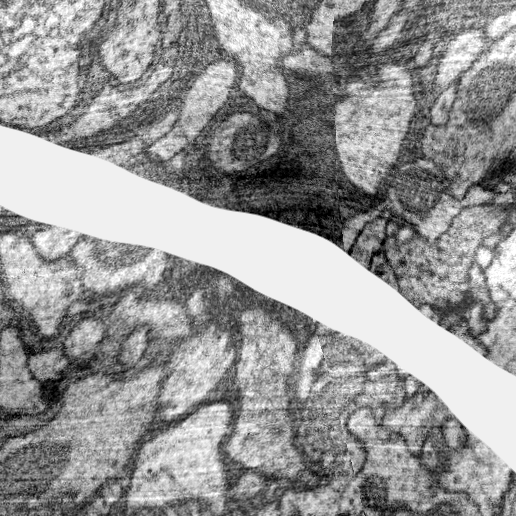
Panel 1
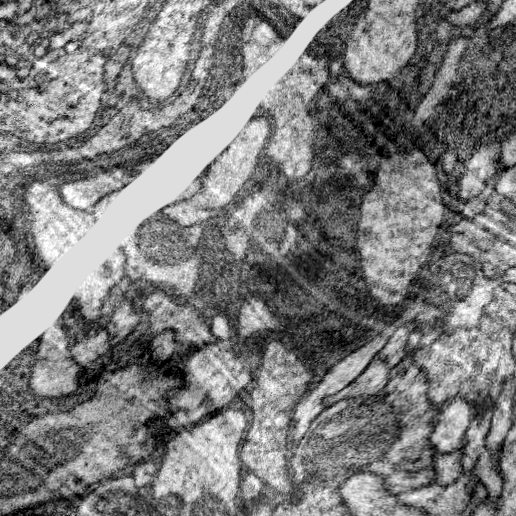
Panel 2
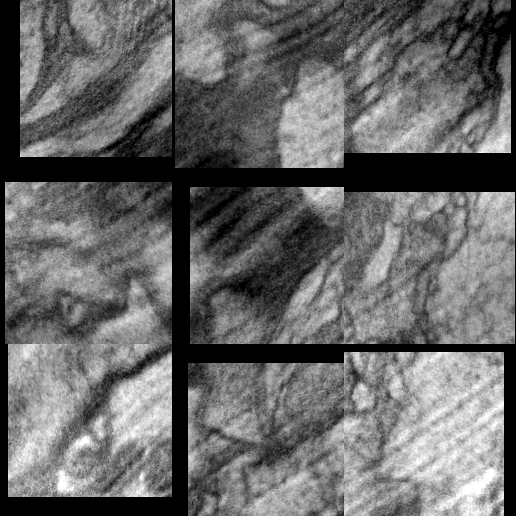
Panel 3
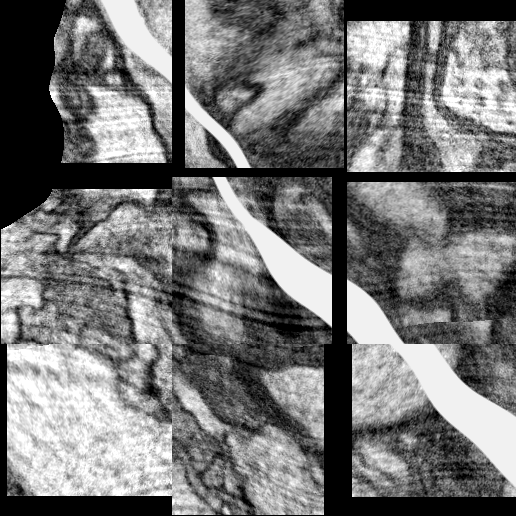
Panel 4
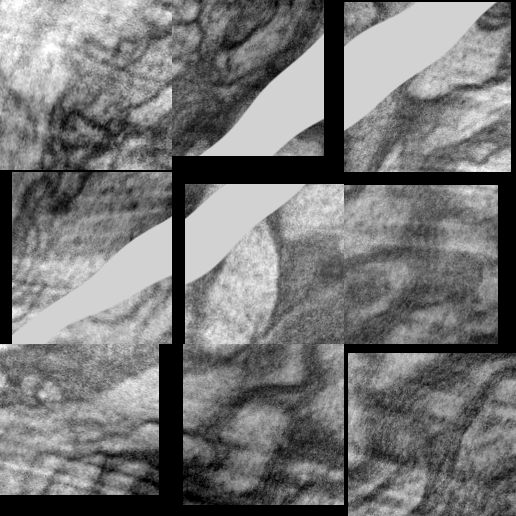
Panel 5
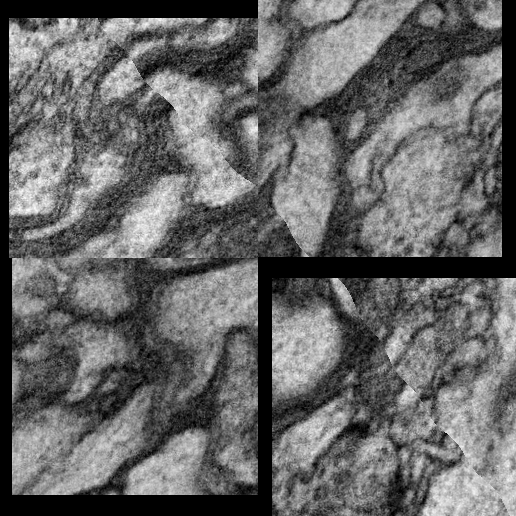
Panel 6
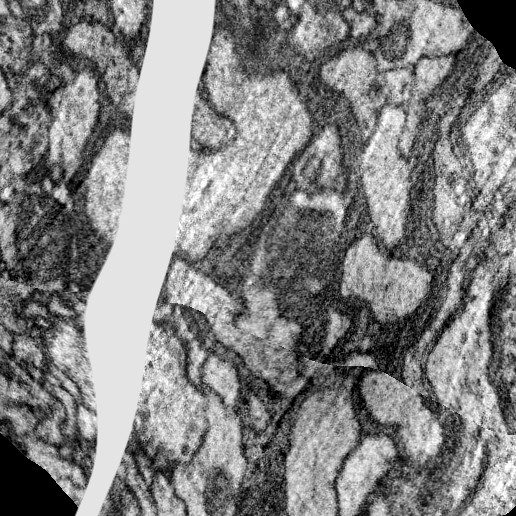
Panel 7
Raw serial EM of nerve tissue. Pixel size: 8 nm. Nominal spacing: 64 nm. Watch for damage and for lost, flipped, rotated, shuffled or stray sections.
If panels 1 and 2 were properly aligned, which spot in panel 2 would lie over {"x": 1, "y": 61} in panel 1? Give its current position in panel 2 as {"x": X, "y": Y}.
{"x": 24, "y": 73}

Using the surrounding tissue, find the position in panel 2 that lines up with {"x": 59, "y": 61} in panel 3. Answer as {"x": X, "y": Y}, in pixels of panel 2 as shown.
{"x": 116, "y": 102}

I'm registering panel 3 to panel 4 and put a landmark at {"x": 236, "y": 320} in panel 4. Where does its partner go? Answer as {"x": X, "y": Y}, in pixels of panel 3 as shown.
{"x": 264, "y": 234}

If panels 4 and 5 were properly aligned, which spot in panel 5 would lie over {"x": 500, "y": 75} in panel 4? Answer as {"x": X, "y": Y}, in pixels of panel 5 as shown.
{"x": 515, "y": 447}

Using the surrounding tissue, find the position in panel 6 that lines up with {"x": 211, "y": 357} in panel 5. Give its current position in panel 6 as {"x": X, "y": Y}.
{"x": 320, "y": 112}

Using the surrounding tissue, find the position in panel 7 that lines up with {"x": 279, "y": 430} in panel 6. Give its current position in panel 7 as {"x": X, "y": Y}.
{"x": 97, "y": 122}

